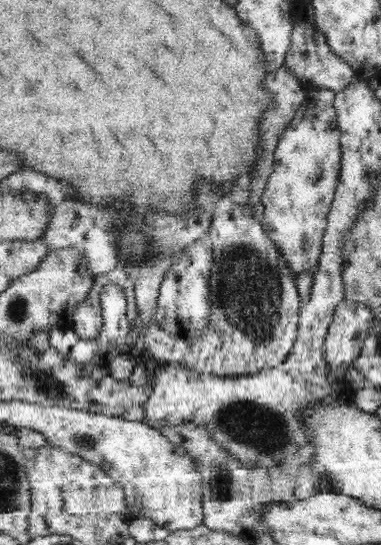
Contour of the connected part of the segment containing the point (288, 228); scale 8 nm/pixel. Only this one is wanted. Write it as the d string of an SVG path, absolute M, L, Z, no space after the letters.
M309 88L305 102L281 136L274 174L261 200L264 231L283 250L296 274L318 268L327 216L340 182L342 149L335 97L333 90Z

